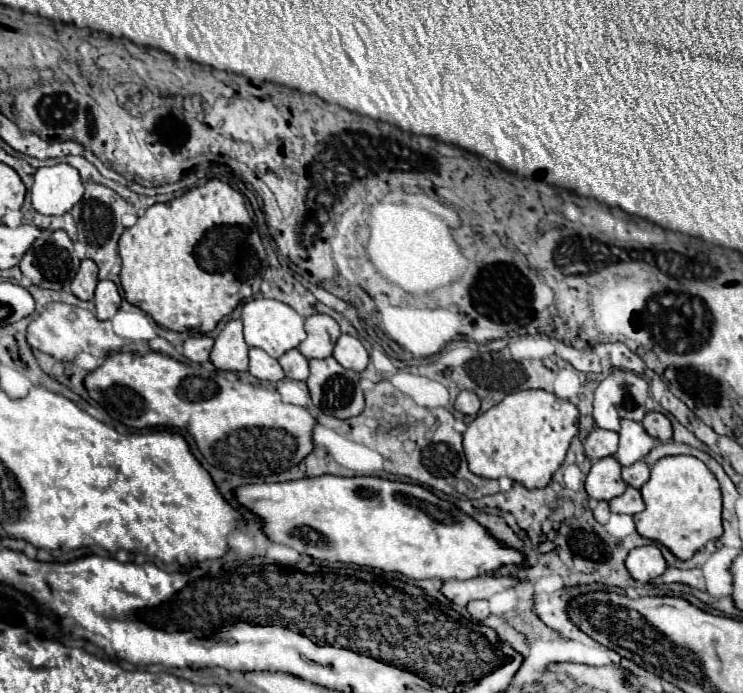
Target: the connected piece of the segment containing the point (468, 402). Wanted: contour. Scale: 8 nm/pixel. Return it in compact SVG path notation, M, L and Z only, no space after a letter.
M469 390L459 392L459 396L455 400L455 410L463 412L463 414L469 414L469 416L475 416L479 412L479 406L481 406L479 396L475 392L469 392Z

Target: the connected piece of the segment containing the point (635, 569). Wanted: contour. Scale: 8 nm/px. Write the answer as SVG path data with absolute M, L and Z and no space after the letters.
M647 544L641 548L633 548L627 556L627 570L637 582L651 582L661 576L667 568L667 562L661 550L655 544Z

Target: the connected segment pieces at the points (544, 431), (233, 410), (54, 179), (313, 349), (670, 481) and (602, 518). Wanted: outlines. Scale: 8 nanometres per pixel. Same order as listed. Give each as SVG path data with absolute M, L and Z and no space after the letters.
M545 390L507 394L499 404L479 414L463 434L469 470L483 478L511 478L525 488L545 488L563 464L571 438L577 434L579 410Z
M115 352L107 356L103 366L87 374L85 388L111 418L123 422L129 428L141 430L163 426L187 430L211 466L237 474L241 478L259 478L285 472L291 466L297 466L313 450L313 426L317 422L305 408L283 402L277 390L231 382L215 372L205 370L201 364L181 364L161 352Z
M69 164L39 168L31 187L32 207L41 214L61 216L83 198L79 172Z
M311 314L305 320L307 338L299 344L299 352L305 358L327 358L333 354L333 346L341 336L339 324L327 314Z
M663 456L651 466L651 478L641 488L647 508L635 516L637 532L667 546L679 560L689 560L707 542L723 534L721 490L709 468L695 456Z
M603 500L593 502L593 516L595 516L597 522L607 524L607 520L609 520L609 516L611 516L611 512L609 512L609 504L603 502Z

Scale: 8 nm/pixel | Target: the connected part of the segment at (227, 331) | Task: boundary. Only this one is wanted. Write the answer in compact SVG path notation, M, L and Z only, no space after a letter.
M229 320L219 336L215 338L215 346L211 350L211 364L217 370L231 370L231 372L245 372L249 364L249 346L243 338L243 324L241 320Z

